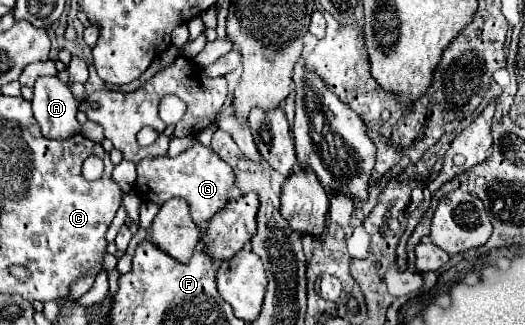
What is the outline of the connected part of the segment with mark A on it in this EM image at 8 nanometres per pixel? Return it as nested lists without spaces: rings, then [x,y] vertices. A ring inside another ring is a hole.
[[[57,75],[35,81],[35,97],[31,103],[33,115],[47,139],[67,139],[81,131],[77,121],[79,101],[71,93],[71,87]]]

